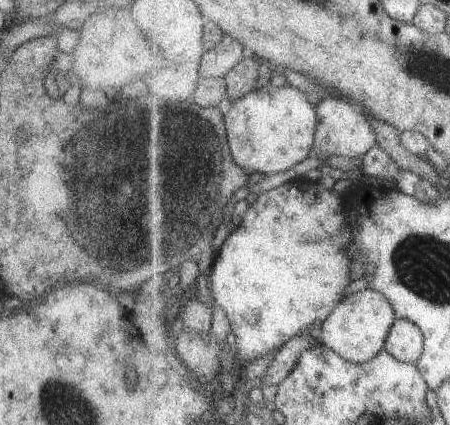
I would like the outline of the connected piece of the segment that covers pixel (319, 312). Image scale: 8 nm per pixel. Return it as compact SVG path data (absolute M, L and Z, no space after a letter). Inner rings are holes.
M293 179L276 188L264 191L254 202L250 202L249 208L243 214L240 224L230 230L229 236L216 253L208 288L215 303L223 310L226 316L229 332L234 335L235 347L233 351L239 374L251 361L257 361L257 359L269 355L271 351L278 352L291 338L299 336L305 329L313 327L315 323L323 324L333 311L336 310L336 307L347 297L345 291L351 285L351 255L353 255L353 249L347 251L347 243L352 243L352 240L350 239L351 228L344 211L343 196L337 196L333 192L333 188L323 186L319 181L312 182L307 179Z

